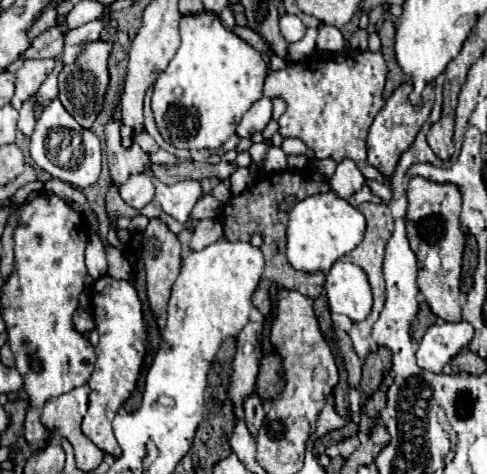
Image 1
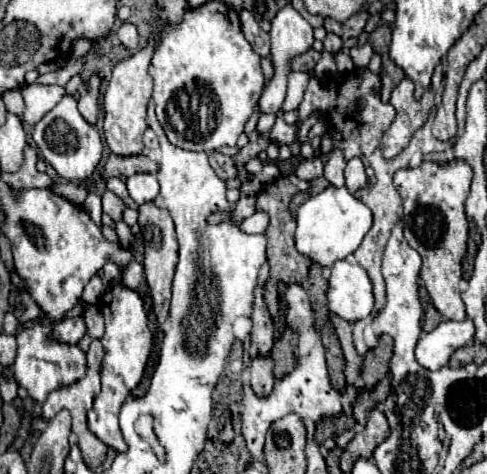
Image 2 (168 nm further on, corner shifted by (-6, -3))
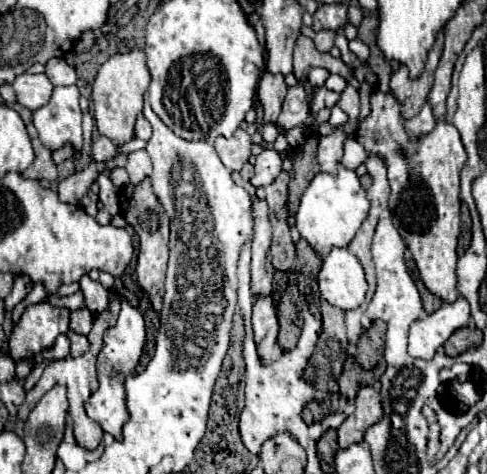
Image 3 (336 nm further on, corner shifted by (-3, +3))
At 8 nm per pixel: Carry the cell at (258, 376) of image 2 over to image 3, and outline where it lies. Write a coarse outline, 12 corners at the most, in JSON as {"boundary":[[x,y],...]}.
{"boundary":[[271,297],[253,303],[253,341],[269,365],[282,353]]}

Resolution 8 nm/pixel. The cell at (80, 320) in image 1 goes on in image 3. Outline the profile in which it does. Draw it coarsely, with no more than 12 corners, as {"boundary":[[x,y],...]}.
{"boundary":[[37,303],[9,337],[19,361],[69,333],[69,311]]}

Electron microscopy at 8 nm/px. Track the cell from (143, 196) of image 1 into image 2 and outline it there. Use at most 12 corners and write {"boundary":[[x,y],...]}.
{"boundary":[[152,173],[128,177],[130,197],[138,205],[154,201],[158,181]]}

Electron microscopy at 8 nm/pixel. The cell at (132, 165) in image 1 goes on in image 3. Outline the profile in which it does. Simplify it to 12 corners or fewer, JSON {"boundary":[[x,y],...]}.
{"boundary":[[141,49],[117,53],[93,83],[101,135],[135,137],[149,69]]}

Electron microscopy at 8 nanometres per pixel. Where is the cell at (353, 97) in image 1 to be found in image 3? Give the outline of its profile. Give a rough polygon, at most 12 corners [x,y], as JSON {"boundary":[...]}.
{"boundary":[[371,93],[355,139],[385,159],[393,225],[425,287],[457,301],[459,173],[451,123],[421,139]]}

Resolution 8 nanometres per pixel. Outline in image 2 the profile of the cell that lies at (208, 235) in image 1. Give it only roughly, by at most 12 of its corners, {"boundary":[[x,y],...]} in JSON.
{"boundary":[[256,195],[242,197],[236,203],[238,219],[256,211]]}

